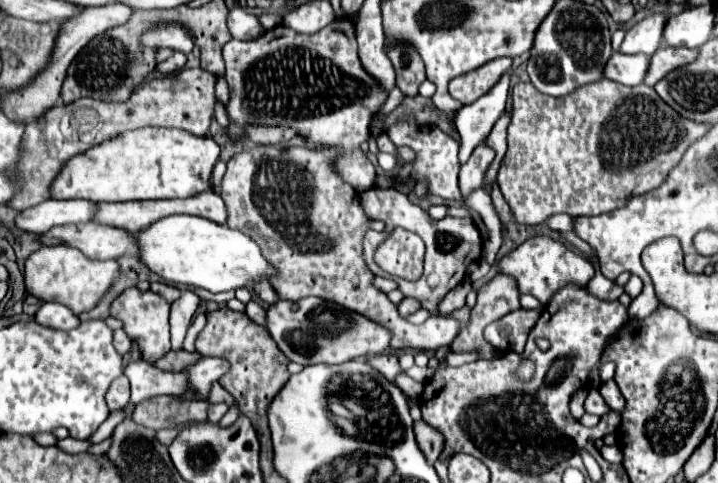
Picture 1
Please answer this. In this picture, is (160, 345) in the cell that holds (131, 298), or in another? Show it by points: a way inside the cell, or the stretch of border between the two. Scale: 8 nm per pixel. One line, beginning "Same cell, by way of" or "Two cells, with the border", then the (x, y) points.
Same cell, by way of (161, 335)

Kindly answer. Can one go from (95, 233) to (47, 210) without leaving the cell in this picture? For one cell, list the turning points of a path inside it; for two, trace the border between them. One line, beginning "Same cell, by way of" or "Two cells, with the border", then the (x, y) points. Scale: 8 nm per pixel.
Two cells, with the border (36, 237), (39, 236), (39, 234), (49, 231), (52, 227), (55, 226), (87, 223), (94, 220)

